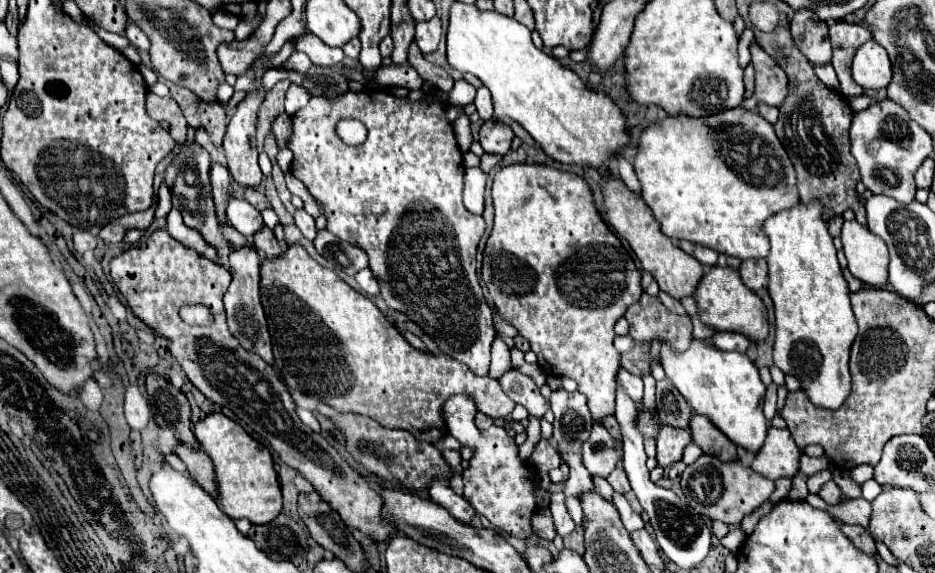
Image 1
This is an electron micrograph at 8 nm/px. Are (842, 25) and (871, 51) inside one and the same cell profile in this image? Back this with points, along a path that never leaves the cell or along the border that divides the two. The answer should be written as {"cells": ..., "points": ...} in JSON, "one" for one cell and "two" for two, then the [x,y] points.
{"cells":"two","points":[[864,89],[855,82],[851,74],[851,66],[857,50],[865,42],[873,40]]}

